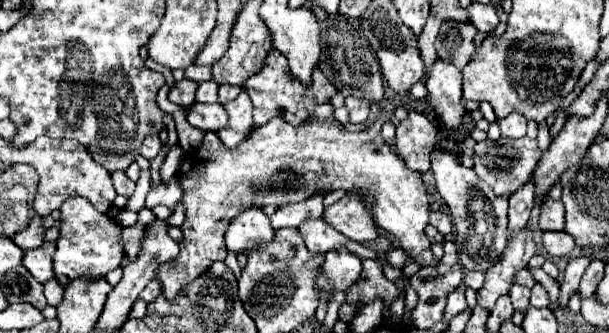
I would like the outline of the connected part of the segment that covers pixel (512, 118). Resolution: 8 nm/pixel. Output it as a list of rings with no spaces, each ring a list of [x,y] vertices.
[[[516,112],[498,120],[498,126],[500,126],[504,138],[522,138],[522,136],[526,136],[526,118],[516,114]]]

